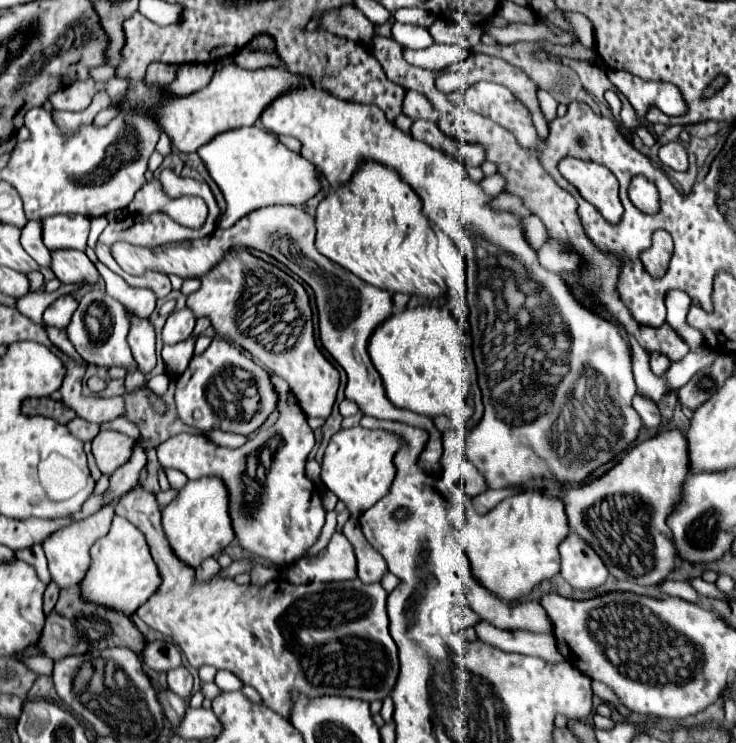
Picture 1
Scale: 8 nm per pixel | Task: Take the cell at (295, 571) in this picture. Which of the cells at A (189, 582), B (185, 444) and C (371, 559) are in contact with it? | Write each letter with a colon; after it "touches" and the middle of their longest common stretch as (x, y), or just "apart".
A: touches (316, 581)
B: touches (294, 561)
C: touches (353, 551)

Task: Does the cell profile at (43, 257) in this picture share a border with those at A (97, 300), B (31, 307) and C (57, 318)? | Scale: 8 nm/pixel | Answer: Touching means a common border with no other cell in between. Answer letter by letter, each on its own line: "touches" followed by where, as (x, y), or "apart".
A: apart
B: apart
C: apart

